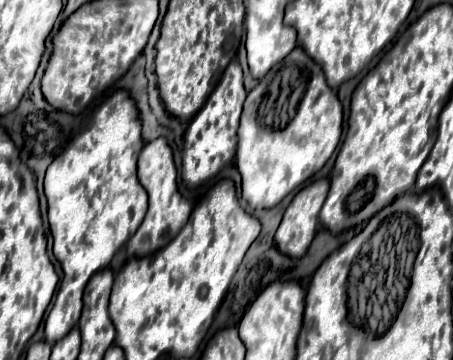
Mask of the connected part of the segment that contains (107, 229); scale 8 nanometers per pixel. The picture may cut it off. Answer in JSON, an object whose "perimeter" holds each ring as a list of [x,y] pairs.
{"perimeter":[[[118,90],[102,106],[94,110],[88,130],[80,132],[68,144],[68,148],[48,166],[46,180],[44,180],[44,192],[48,198],[48,220],[54,238],[54,256],[60,260],[64,272],[60,290],[54,300],[54,308],[46,318],[48,344],[56,344],[78,324],[82,312],[82,294],[90,276],[110,266],[114,254],[130,240],[130,236],[138,230],[138,226],[146,216],[148,196],[136,178],[136,160],[144,146],[140,144],[140,134],[142,134],[142,124],[138,118],[138,110],[132,98],[128,96],[128,92]]]}

